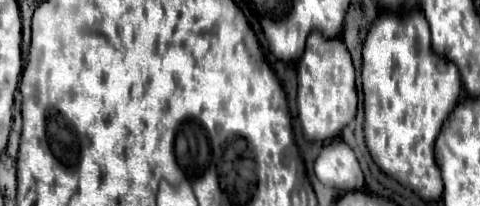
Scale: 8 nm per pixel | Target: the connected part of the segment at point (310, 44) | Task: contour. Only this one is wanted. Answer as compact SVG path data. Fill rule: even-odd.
M314 34L314 40L306 40L306 52L298 64L298 116L302 124L304 138L308 142L330 142L340 136L342 128L348 126L356 116L356 84L354 84L354 66L352 58L340 38L322 40L322 36Z

